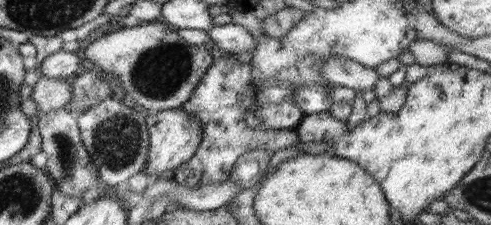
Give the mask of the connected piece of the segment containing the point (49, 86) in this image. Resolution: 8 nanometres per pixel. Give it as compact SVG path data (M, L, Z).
M41 76L33 87L31 99L37 105L38 115L64 108L71 101L70 80L51 79Z

